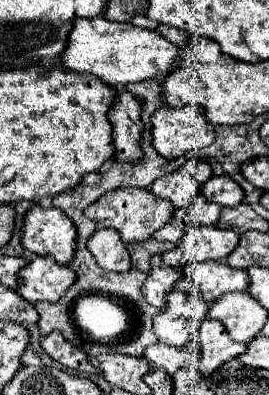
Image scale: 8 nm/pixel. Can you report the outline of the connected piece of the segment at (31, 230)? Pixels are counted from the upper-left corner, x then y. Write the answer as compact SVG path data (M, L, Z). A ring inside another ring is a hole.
M34 205L24 219L22 245L30 253L52 257L60 265L68 265L76 249L76 227L56 207Z

